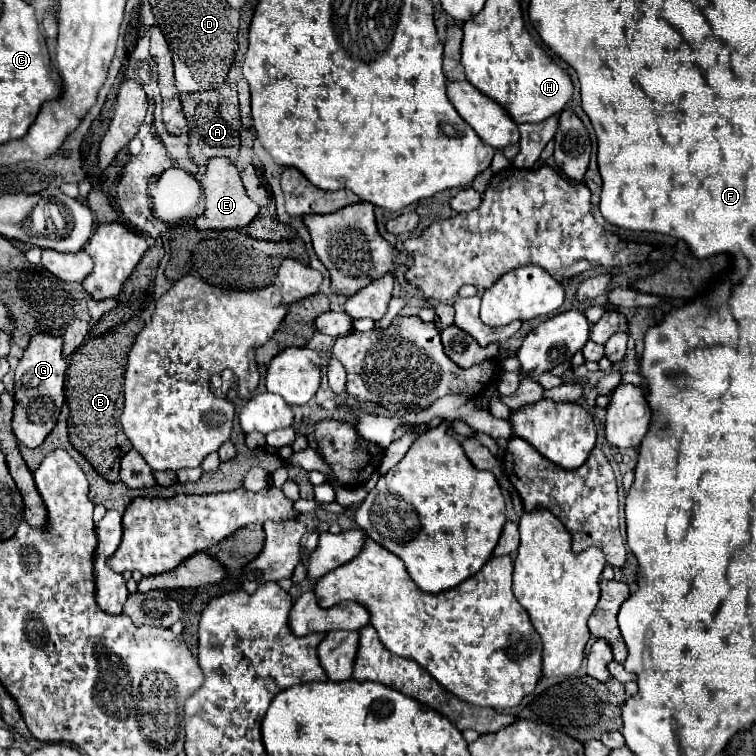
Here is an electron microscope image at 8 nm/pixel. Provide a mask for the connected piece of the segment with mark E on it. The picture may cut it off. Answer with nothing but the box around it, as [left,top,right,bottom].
[194,158,260,230]

